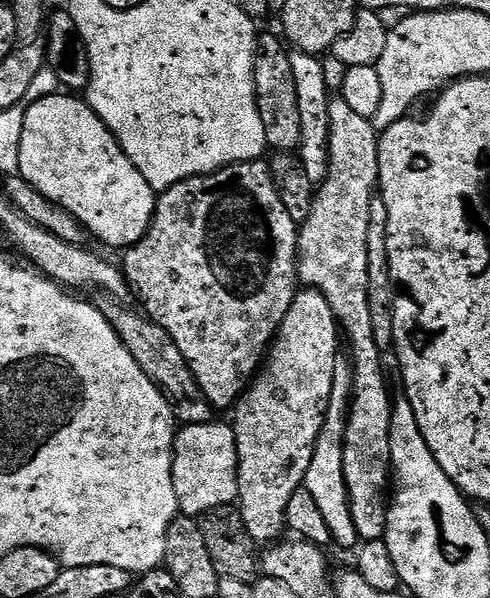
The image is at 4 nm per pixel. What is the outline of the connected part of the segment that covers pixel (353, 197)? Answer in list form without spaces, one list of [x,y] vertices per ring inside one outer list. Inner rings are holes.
[[[342,97],[332,98],[331,108],[329,109],[329,121],[331,122],[331,136],[329,137],[329,149],[331,150],[331,164],[327,170],[325,181],[318,184],[315,192],[315,204],[309,213],[309,217],[301,225],[299,232],[299,277],[298,282],[304,288],[312,291],[319,291],[325,297],[325,301],[329,301],[329,305],[335,314],[335,321],[341,328],[342,338],[351,346],[349,350],[349,358],[351,367],[355,371],[355,393],[351,396],[351,414],[347,416],[347,432],[345,433],[345,481],[347,482],[347,492],[349,493],[349,501],[351,502],[351,512],[353,513],[353,525],[357,525],[357,533],[363,543],[377,541],[383,539],[387,534],[387,509],[389,506],[389,484],[393,479],[391,469],[391,446],[389,445],[389,429],[391,428],[391,404],[393,395],[387,392],[387,379],[383,376],[383,359],[381,356],[381,348],[377,345],[377,341],[373,337],[373,321],[369,317],[369,209],[373,205],[373,201],[377,198],[377,188],[379,185],[379,136],[380,132],[375,130],[375,124],[370,119],[360,117],[359,114],[353,113],[353,109],[349,109],[349,105],[345,105]]]

